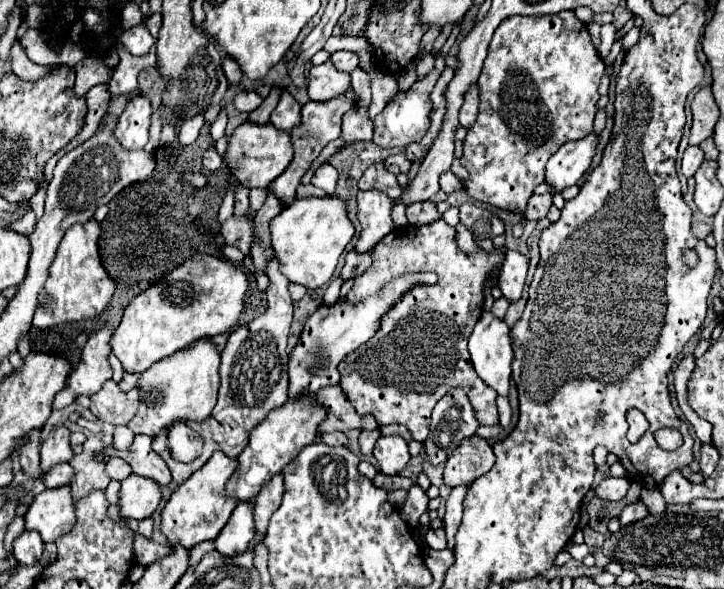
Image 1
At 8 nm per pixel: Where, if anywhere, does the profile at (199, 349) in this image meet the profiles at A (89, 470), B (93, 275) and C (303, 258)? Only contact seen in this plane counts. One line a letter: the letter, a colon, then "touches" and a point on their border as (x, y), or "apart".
A: apart
B: apart
C: apart

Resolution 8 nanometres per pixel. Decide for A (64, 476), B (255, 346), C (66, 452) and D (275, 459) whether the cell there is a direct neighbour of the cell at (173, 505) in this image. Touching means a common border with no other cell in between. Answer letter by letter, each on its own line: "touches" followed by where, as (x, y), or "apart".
A: apart
B: touches (207, 461)
C: apart
D: touches (226, 482)

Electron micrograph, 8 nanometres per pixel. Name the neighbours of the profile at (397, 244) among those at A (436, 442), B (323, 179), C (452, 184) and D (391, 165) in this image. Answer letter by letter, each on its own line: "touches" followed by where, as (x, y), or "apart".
A: touches (441, 398)
B: apart
C: apart
D: apart

